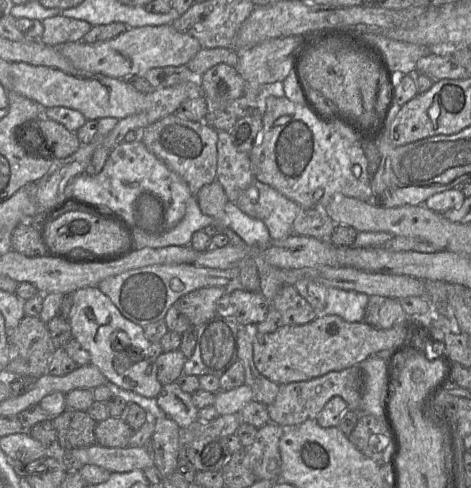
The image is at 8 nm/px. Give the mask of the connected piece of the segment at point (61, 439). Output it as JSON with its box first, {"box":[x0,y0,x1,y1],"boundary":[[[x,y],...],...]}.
{"box":[51,409,97,450],"boundary":[[[66,409],[51,419],[56,431],[56,446],[59,449],[72,450],[95,444],[97,422],[86,411]]]}

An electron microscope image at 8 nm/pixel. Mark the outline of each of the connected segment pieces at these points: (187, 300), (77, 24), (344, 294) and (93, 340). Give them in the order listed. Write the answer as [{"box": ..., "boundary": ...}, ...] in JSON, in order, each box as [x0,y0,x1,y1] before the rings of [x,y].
[{"box":[174,287,224,326],"boundary":[[[204,287],[184,295],[174,305],[192,325],[199,326],[217,314],[218,301],[224,295],[224,287]]]},{"box":[40,15,92,46],"boundary":[[[56,15],[44,19],[43,34],[40,41],[49,46],[58,46],[67,42],[82,41],[92,25],[87,21]]]},{"box":[318,288,370,322],"boundary":[[[327,288],[326,304],[318,315],[336,315],[347,322],[362,322],[370,297],[363,293]]]},{"box":[69,287,162,398],"boundary":[[[85,287],[73,293],[73,306],[69,318],[72,338],[76,339],[90,355],[90,364],[95,366],[108,382],[146,398],[157,398],[162,384],[157,379],[156,359],[147,357],[144,349],[144,330],[125,318],[111,299],[97,287]]]}]

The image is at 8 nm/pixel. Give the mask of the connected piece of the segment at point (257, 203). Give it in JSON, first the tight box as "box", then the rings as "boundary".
{"box":[236,180,303,241],"boundary":[[[254,180],[239,196],[236,206],[267,226],[271,241],[293,234],[293,223],[303,209],[271,186]]]}

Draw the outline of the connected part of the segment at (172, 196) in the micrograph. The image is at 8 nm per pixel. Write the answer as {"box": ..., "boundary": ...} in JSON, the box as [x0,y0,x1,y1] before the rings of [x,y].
{"box":[66,140,194,235],"boundary":[[[136,140],[134,142],[122,142],[117,145],[114,149],[112,149],[108,155],[108,158],[105,162],[103,169],[96,175],[88,175],[87,173],[82,173],[79,176],[75,177],[70,184],[67,186],[66,194],[73,194],[81,199],[89,201],[91,204],[98,206],[108,212],[115,213],[120,215],[126,223],[132,229],[134,235],[135,231],[139,230],[141,232],[145,232],[150,235],[160,235],[163,234],[172,228],[174,228],[184,217],[186,211],[187,201],[194,196],[187,183],[175,172],[170,170],[161,160],[159,160],[153,153],[151,153],[146,146],[140,140]]]}

